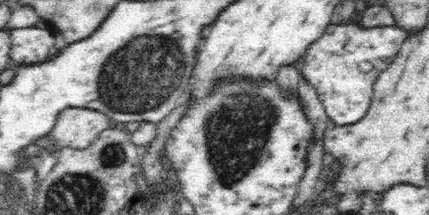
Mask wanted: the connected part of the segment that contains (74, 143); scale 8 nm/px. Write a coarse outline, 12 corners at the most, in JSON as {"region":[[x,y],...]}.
{"region":[[66,108],[36,144],[84,149],[112,126],[98,110]]}

